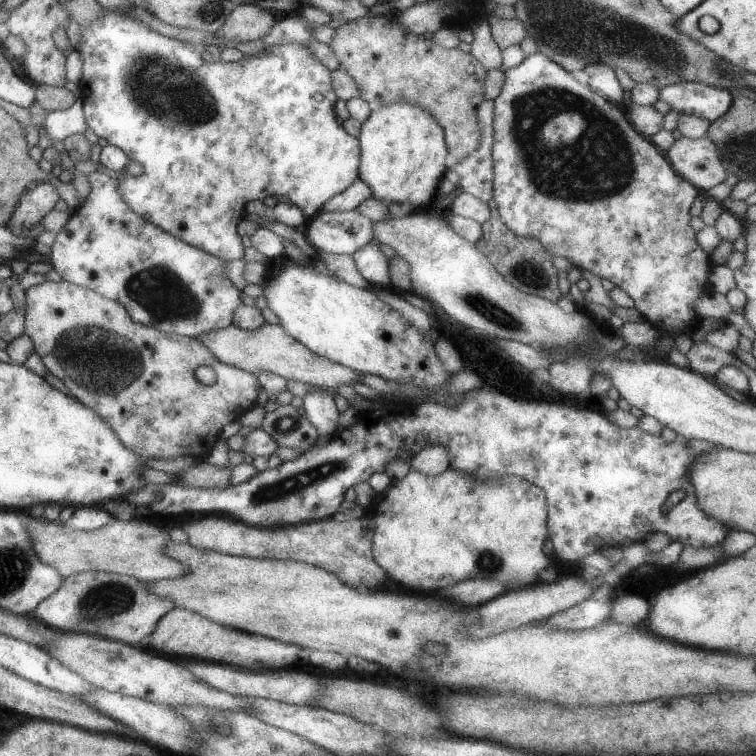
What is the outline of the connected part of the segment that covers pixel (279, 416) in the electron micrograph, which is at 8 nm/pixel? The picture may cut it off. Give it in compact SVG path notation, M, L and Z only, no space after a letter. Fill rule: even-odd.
M280 405L267 413L262 429L273 438L279 447L305 452L319 438L314 426L299 408Z

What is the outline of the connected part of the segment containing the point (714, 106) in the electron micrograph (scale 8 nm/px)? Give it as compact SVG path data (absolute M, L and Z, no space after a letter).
M685 81L661 87L658 89L658 99L678 113L713 122L729 110L733 96L725 89Z

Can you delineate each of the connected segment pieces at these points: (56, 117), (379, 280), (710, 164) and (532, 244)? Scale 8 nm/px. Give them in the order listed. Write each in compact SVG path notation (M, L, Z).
M76 97L75 102L66 109L46 112L42 128L45 129L51 142L63 140L73 133L82 133L87 128L82 109L82 100Z
M373 240L366 242L351 255L358 273L370 284L371 288L381 289L391 284L389 259L381 253L377 242Z
M706 136L698 139L677 138L665 155L673 170L702 194L726 179L717 147Z
M489 218L480 224L480 243L475 244L493 265L493 268L517 290L526 295L547 299L555 303L560 297L557 287L557 269L551 263L552 257L541 243L531 237L513 234L500 218Z

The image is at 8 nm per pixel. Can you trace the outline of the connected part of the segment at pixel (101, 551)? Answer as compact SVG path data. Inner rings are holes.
M25 517L26 533L29 535L37 558L53 567L64 579L75 573L103 571L127 575L148 583L161 579L175 578L186 571L185 566L164 553L168 537L165 532L143 522L143 520L115 521L90 531L69 529L63 523L44 518Z

